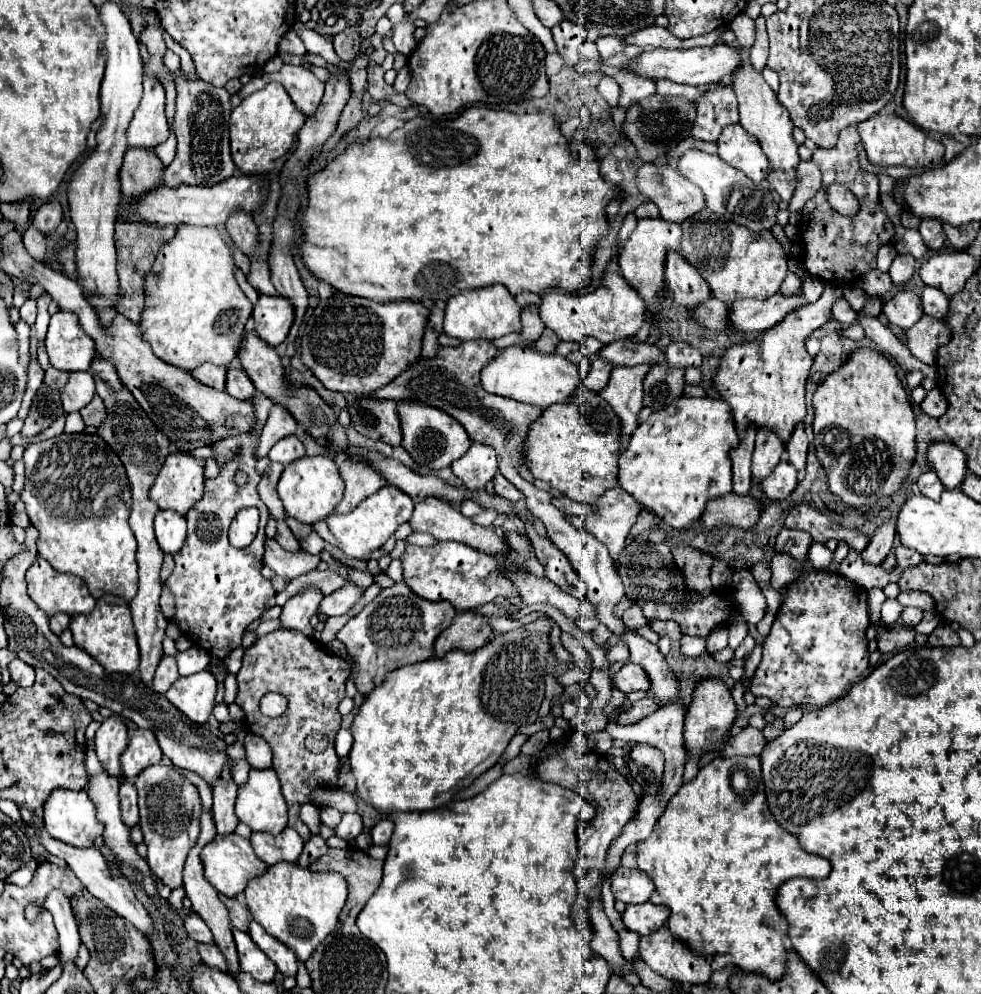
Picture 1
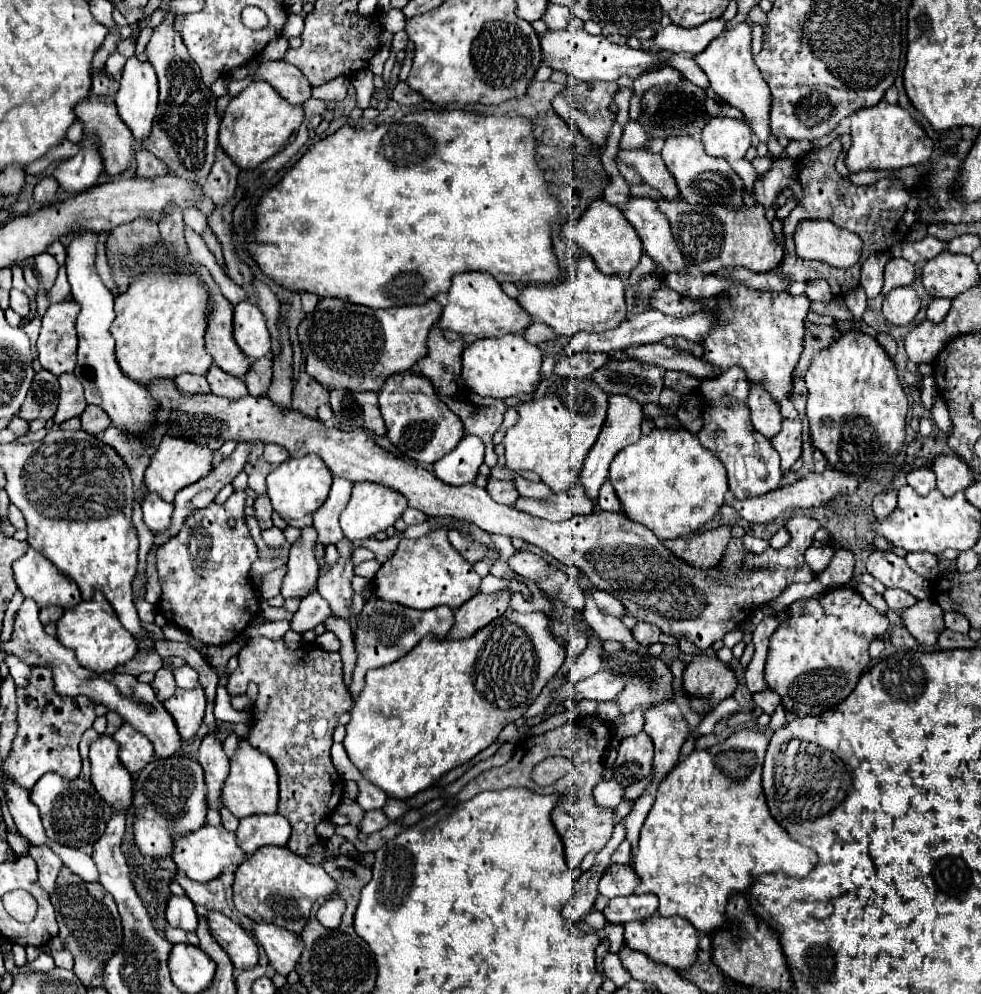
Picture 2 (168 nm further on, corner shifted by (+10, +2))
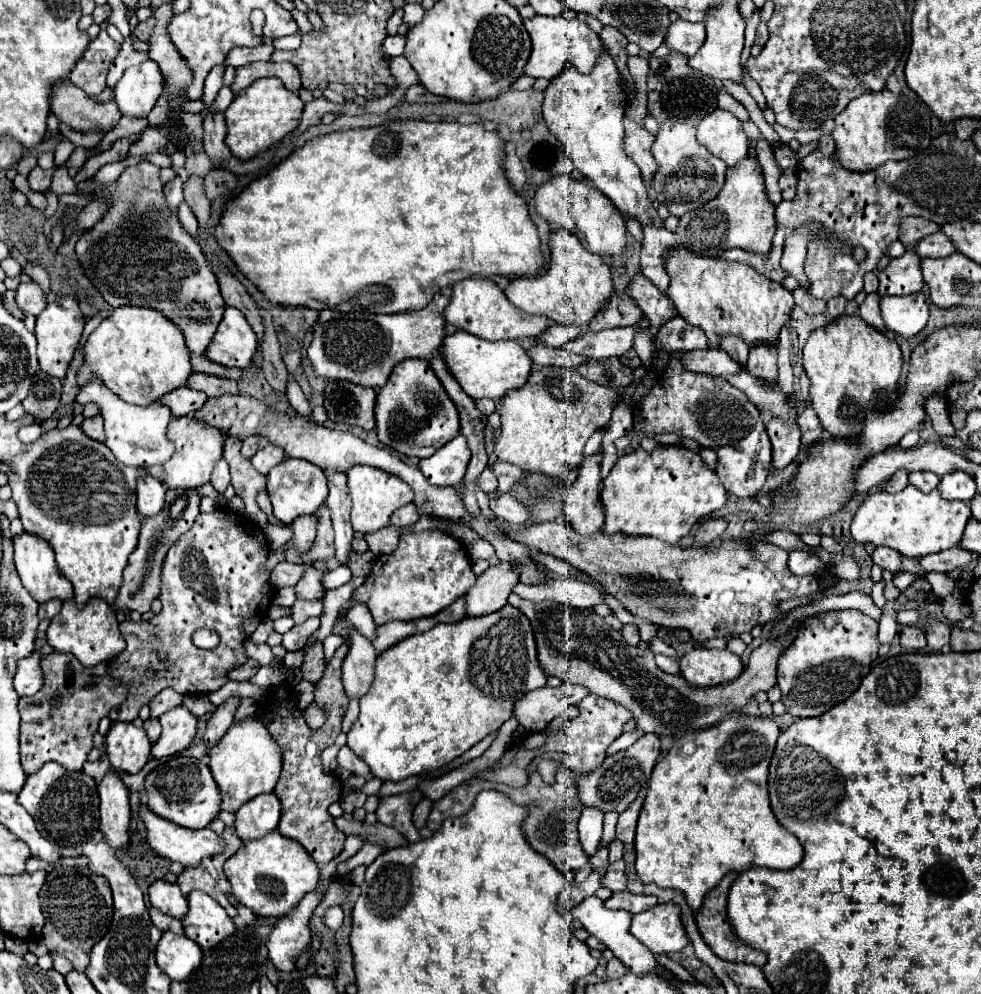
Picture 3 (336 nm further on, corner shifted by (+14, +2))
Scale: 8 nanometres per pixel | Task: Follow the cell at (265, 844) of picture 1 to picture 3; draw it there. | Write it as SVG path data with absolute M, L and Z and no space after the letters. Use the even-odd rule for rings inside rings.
M262 793L236 811L236 833L246 843L276 831L280 821L280 801L274 793Z

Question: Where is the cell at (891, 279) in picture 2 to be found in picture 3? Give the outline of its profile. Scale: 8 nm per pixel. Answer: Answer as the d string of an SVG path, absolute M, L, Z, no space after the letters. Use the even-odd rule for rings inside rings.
M906 251L902 257L896 257L878 271L880 279L880 295L910 295L924 289L922 277L922 259L916 257L912 251Z

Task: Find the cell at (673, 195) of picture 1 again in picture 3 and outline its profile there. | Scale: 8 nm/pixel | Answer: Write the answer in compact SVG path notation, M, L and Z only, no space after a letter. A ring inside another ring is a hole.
M624 117L626 127L626 155L640 167L642 179L648 183L652 179L652 173L656 171L656 161L650 153L654 135L650 135L642 125L636 125L628 117Z

